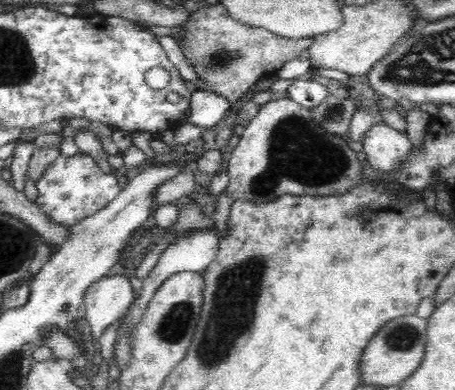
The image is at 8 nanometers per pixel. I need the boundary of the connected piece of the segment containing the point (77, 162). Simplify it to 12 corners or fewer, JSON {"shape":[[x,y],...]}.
{"shape":[[86,153],[57,154],[36,203],[67,227],[121,191]]}

